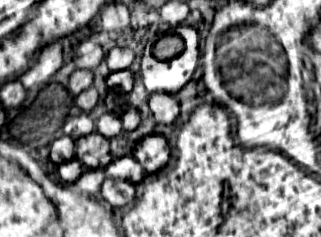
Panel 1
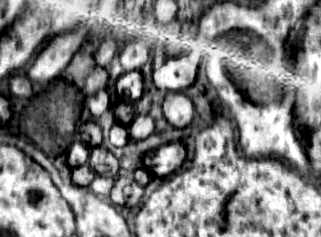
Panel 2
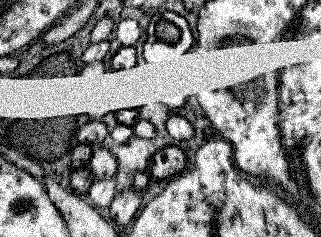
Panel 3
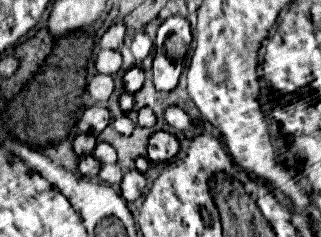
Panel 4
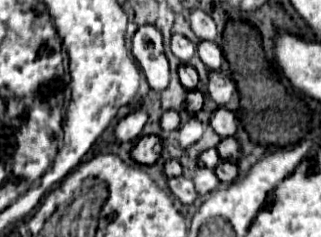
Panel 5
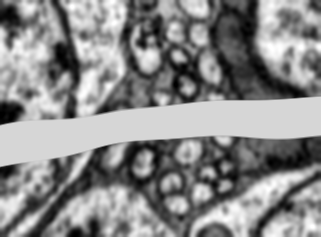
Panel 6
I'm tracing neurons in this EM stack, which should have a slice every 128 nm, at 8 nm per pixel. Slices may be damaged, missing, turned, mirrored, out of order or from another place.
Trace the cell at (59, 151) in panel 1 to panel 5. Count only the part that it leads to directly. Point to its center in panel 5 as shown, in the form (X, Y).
(228, 149)

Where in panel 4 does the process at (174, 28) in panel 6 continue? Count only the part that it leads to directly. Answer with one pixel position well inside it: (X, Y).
(141, 46)

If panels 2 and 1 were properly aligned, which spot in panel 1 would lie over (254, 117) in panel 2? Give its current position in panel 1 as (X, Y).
(246, 116)

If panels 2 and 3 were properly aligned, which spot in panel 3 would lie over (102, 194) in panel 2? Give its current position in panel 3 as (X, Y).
(93, 207)

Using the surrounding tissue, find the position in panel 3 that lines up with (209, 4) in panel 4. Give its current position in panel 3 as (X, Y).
(207, 6)

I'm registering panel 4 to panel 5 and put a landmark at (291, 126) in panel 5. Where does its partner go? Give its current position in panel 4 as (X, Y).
(27, 125)

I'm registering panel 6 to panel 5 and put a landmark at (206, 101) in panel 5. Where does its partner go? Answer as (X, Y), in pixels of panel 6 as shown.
(202, 85)

